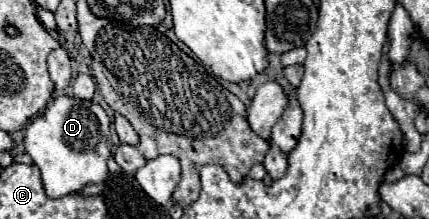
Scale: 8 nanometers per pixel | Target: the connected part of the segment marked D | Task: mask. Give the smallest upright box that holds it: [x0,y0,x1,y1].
[25,96,111,198]

